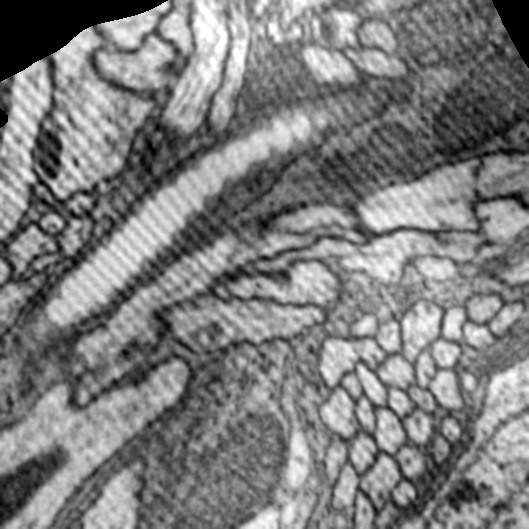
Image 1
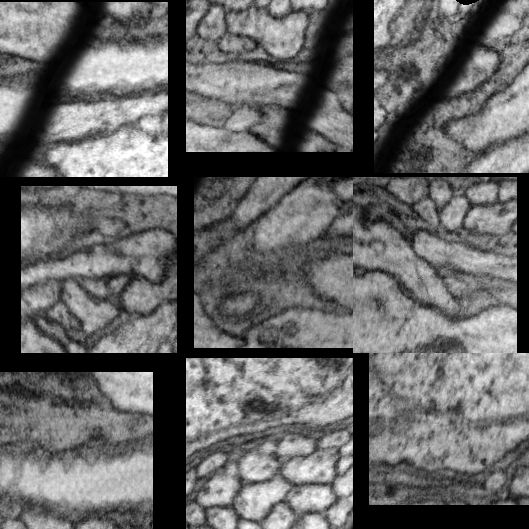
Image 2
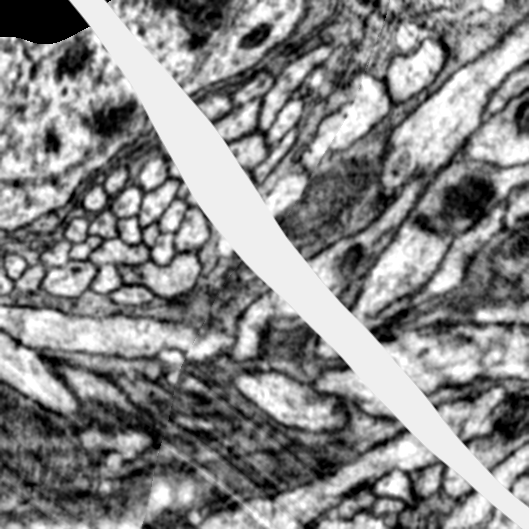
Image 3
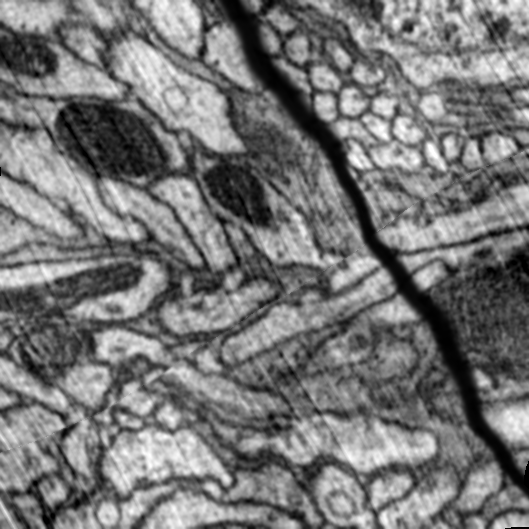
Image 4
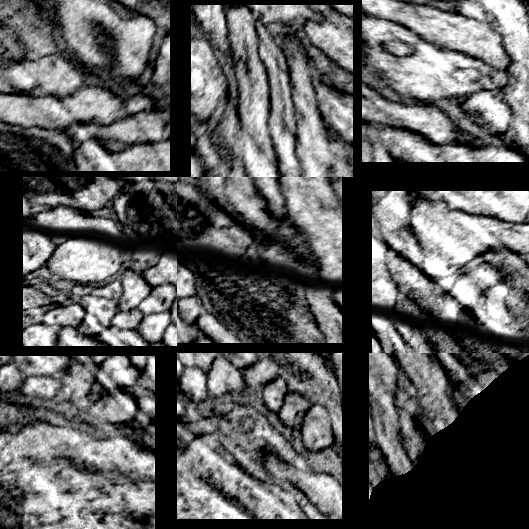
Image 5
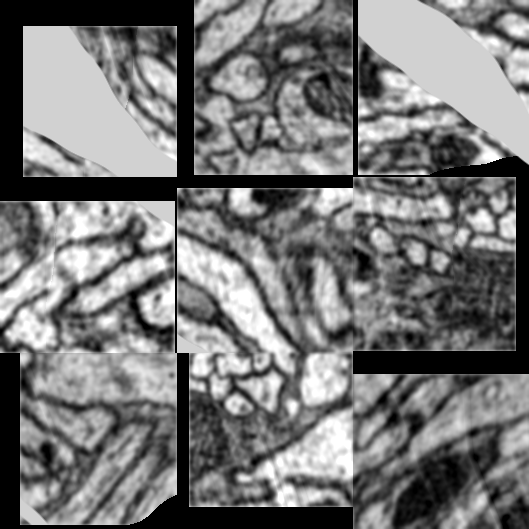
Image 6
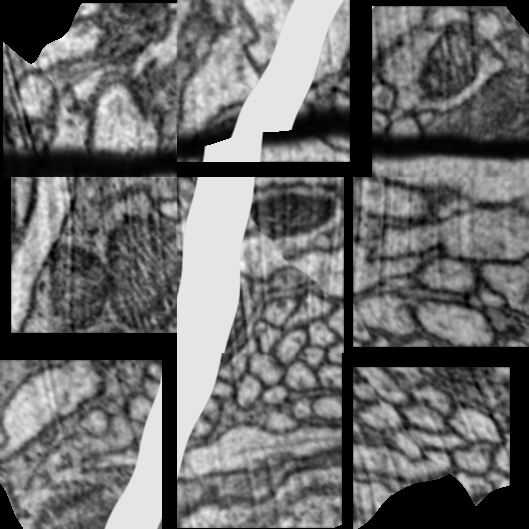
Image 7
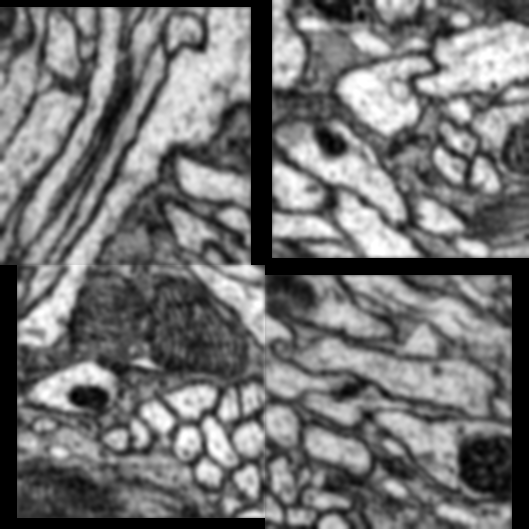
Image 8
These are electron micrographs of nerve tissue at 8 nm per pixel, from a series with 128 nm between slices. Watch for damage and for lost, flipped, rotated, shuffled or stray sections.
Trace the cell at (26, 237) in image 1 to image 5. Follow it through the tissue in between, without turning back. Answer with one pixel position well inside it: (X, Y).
(252, 79)

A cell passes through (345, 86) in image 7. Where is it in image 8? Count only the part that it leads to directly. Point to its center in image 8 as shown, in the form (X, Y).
(458, 140)

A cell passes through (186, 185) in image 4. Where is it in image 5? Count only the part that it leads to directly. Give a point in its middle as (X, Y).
(144, 162)

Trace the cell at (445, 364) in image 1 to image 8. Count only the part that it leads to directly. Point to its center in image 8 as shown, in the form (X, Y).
(190, 442)

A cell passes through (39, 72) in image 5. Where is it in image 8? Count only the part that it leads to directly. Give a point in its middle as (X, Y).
(426, 212)

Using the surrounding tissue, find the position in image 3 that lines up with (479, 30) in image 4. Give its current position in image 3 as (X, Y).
(1, 148)

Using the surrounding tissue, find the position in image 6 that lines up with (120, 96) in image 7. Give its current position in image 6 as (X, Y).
(396, 88)

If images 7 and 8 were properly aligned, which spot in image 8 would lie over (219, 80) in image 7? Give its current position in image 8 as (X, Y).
(361, 93)

